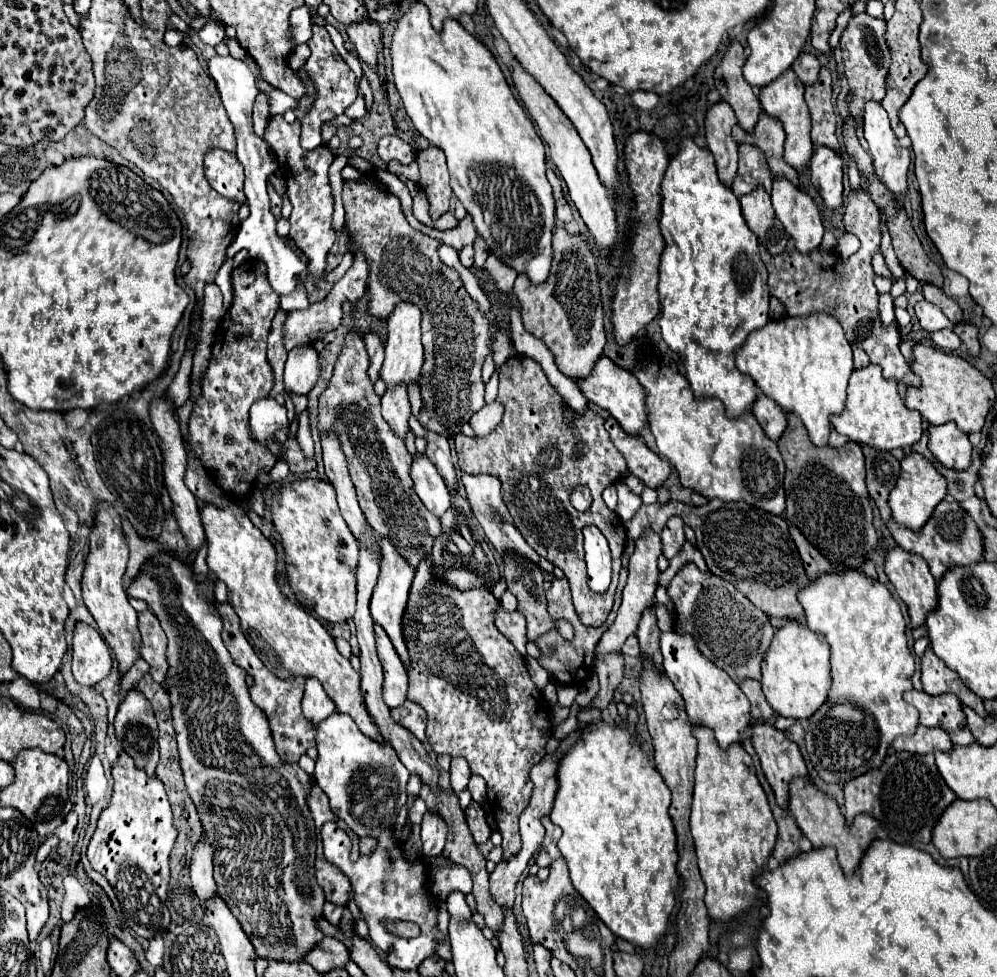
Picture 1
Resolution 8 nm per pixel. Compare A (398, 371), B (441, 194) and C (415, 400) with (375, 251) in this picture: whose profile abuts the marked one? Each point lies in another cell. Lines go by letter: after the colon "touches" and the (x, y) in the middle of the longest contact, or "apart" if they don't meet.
A: touches (420, 329)
B: apart
C: touches (422, 400)

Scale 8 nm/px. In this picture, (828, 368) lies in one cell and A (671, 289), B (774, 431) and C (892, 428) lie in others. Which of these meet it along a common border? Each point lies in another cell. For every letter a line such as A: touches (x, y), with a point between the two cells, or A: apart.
A: touches (741, 345)
B: touches (773, 399)
C: touches (844, 400)

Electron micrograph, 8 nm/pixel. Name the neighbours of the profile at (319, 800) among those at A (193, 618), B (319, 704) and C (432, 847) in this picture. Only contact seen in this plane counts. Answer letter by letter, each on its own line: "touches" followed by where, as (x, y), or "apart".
A: touches (307, 805)
B: apart
C: apart

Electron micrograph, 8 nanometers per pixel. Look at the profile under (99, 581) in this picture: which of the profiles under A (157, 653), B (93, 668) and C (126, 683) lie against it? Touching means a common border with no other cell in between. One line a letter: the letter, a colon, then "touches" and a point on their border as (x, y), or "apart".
A: touches (140, 636)
B: touches (104, 640)
C: touches (131, 666)

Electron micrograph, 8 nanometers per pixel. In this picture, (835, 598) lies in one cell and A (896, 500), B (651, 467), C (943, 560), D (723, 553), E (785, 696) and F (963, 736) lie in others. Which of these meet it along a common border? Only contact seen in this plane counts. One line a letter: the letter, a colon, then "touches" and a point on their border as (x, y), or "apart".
A: apart
B: apart
C: apart
D: touches (799, 601)
E: touches (829, 663)
F: touches (911, 704)

